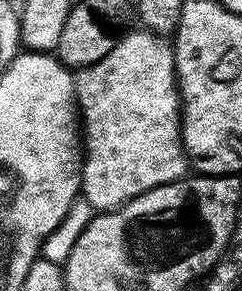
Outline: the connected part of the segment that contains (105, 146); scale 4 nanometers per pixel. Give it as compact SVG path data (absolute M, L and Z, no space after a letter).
M147 31L132 32L125 32L120 42L114 47L114 51L110 51L110 55L106 55L106 59L98 59L98 63L79 70L74 77L78 117L82 122L82 145L86 150L82 157L82 197L96 211L118 209L121 205L126 204L128 201L133 201L135 197L150 191L154 187L162 187L166 183L174 183L180 177L185 176L190 169L190 162L184 152L184 142L180 140L182 106L180 103L180 91L176 84L176 64L174 63L171 44L165 38L157 37L154 33Z

